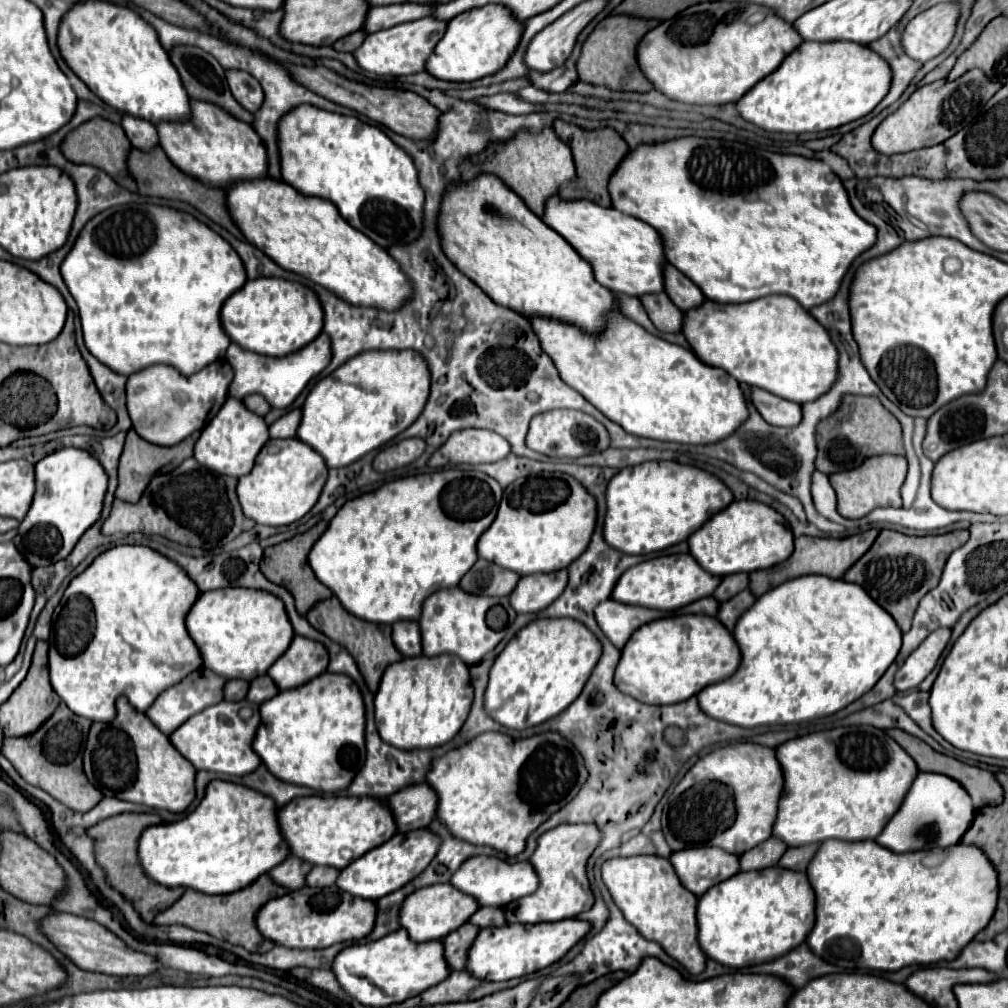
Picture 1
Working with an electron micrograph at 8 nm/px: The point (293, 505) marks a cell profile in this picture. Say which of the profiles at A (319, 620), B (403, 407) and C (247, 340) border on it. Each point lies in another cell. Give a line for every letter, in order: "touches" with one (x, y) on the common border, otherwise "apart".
A: apart
B: touches (314, 450)
C: apart

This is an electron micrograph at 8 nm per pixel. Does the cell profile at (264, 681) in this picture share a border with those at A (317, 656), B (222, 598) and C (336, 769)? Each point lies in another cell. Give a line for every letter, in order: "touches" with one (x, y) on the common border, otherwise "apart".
A: touches (273, 681)
B: touches (258, 675)
C: touches (269, 698)

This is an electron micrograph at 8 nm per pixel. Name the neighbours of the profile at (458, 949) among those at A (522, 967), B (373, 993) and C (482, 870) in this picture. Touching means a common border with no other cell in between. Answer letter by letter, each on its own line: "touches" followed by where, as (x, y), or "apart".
A: touches (470, 949)
B: touches (444, 956)
C: apart

